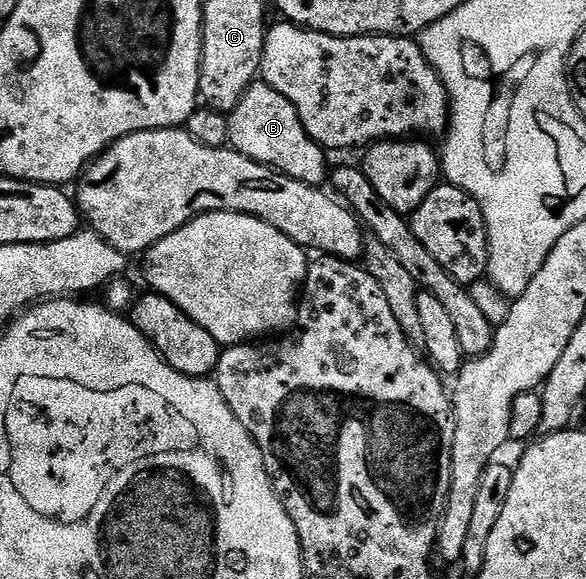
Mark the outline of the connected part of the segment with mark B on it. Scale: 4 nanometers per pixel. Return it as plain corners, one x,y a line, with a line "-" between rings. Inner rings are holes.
254,83
244,93
244,98
231,110
230,123
231,148
252,161
269,165
290,179
298,179
307,185
323,186
330,177
330,164
324,156
326,150
302,127
302,119
286,99
274,87
263,83

